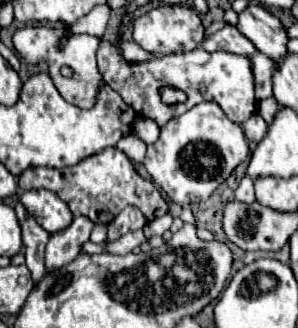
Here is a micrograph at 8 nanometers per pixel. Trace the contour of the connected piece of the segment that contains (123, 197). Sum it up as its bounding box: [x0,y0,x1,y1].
[19,147,167,223]

